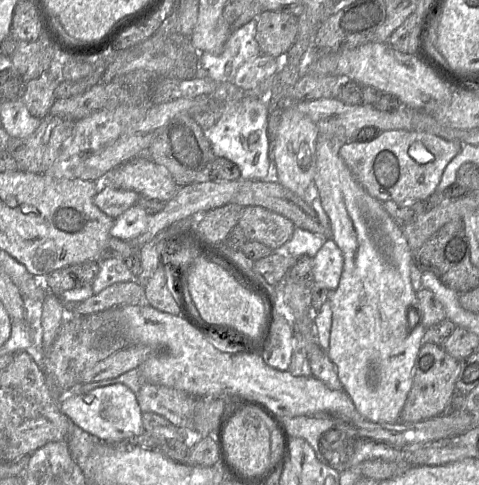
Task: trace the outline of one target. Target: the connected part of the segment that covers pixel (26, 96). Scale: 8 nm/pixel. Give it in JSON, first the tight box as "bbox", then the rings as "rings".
{"bbox":[22,69,58,119],"rings":[[[51,69],[25,84],[22,101],[36,118],[43,119],[50,114],[58,82],[56,72]]]}

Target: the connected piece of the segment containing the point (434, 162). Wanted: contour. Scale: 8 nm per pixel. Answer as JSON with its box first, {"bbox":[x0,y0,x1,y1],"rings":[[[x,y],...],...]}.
{"bbox":[339,130,463,203],"rings":[[[386,130],[367,142],[347,141],[339,156],[356,181],[380,202],[409,203],[427,201],[436,191],[448,163],[463,144],[415,130]]]}

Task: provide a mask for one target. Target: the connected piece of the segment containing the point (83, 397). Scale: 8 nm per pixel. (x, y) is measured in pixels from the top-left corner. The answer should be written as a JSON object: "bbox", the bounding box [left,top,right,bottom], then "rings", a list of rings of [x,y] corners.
{"bbox":[57,384,143,444],"rings":[[[123,384],[94,388],[83,394],[63,393],[57,401],[60,410],[85,432],[110,444],[125,444],[131,438],[143,434],[142,411],[134,393]]]}

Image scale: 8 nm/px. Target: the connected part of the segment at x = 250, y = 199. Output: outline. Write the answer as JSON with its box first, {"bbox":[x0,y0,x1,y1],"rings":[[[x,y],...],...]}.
{"bbox":[231,180,330,238],"rings":[[[277,180],[244,181],[231,203],[240,206],[261,206],[291,220],[295,227],[320,237],[330,238],[330,225],[325,228],[315,210],[301,197]]]}

